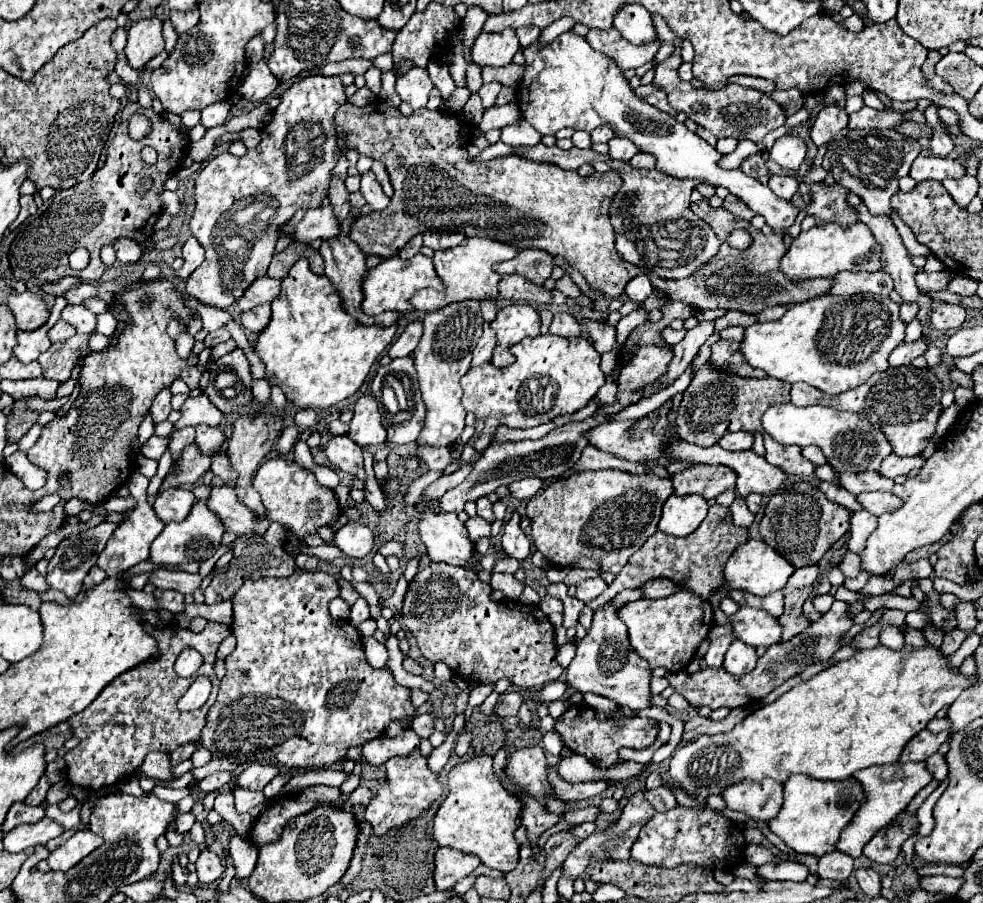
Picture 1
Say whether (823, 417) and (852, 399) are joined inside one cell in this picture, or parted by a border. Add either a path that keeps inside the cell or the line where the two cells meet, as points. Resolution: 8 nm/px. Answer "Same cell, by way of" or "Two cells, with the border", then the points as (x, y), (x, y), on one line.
Two cells, with the border (791, 403), (800, 407), (821, 405), (847, 412), (856, 412), (856, 415), (860, 415), (863, 420), (868, 420), (875, 428), (879, 429)

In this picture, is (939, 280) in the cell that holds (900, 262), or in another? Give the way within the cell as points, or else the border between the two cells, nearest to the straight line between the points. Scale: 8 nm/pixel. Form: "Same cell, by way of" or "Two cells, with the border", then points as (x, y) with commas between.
Two cells, with the border (919, 270), (915, 274), (914, 279), (916, 287), (921, 292), (923, 292)

